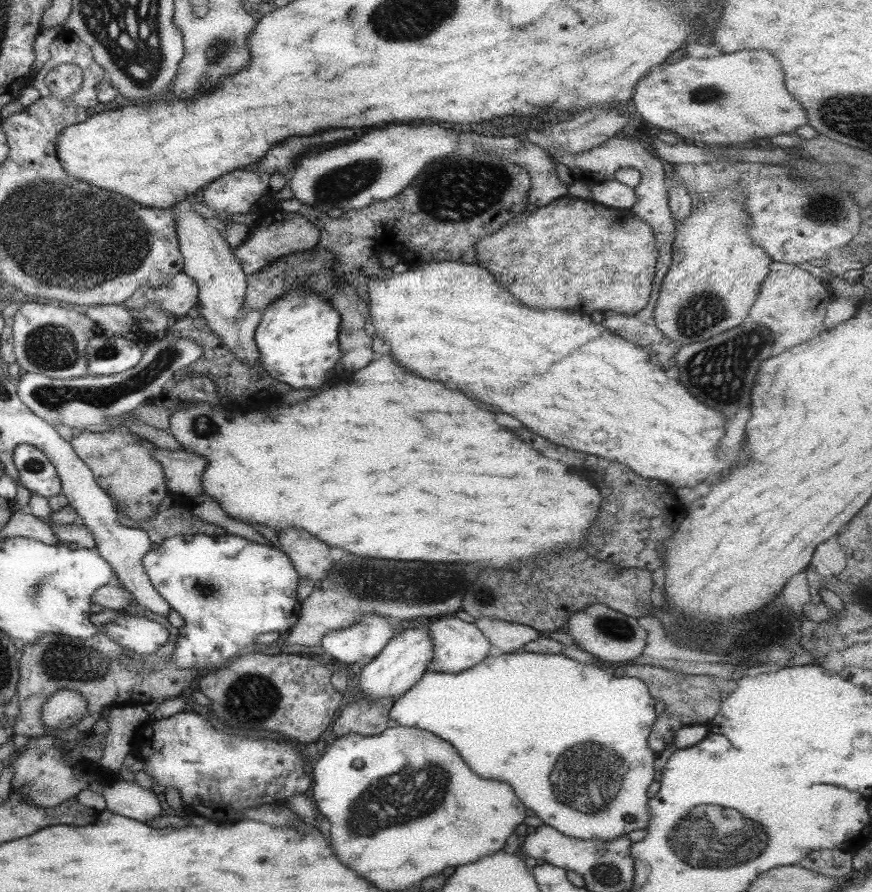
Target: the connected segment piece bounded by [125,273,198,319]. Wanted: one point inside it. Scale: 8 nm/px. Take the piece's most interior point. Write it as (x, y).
(176, 298)

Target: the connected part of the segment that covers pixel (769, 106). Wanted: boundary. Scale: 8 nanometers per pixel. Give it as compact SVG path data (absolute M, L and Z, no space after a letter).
M741 50L705 60L683 57L673 64L665 65L662 70L645 74L637 80L634 91L631 107L639 112L645 122L700 145L748 145L762 137L795 134L793 132L798 126L807 125L807 115L803 107L783 86L781 66L777 64L775 56L765 50Z

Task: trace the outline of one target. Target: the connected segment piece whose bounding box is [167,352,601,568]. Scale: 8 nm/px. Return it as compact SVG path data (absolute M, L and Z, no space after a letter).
M388 352L383 356L379 356L376 360L371 361L369 365L357 369L353 372L352 376L353 378L351 378L349 382L343 382L343 384L339 384L339 386L335 386L335 388L329 388L329 390L317 394L315 398L309 398L309 400L305 400L305 402L297 402L297 404L293 404L293 406L279 406L279 408L269 410L267 414L263 414L263 412L259 412L259 414L253 412L253 418L251 418L251 412L247 412L245 416L243 416L243 414L235 414L235 416L233 416L233 414L229 414L229 412L235 412L235 409L215 408L215 406L212 407L203 402L201 404L188 405L187 408L175 408L173 412L167 416L169 421L167 431L173 435L173 438L181 445L183 450L205 458L206 468L201 474L201 492L207 494L207 496L211 496L230 518L241 520L241 522L255 522L265 525L265 527L275 532L279 532L281 529L291 526L301 526L303 530L307 530L309 534L313 534L313 536L317 536L321 542L325 542L327 546L343 548L343 550L347 550L347 552L351 552L351 554L355 554L355 556L385 558L385 560L425 560L425 562L469 562L469 564L481 562L481 564L493 566L493 568L507 568L509 564L511 564L511 566L513 566L513 564L525 564L525 562L533 560L531 556L535 556L535 554L539 554L539 556L553 554L553 552L555 552L555 554L561 554L561 552L565 552L565 550L577 550L577 548L581 548L581 542L583 542L585 536L587 536L587 528L591 528L593 520L597 518L599 504L601 504L601 496L599 496L597 488L593 488L587 480L583 480L579 474L571 472L567 466L563 466L563 464L559 464L559 462L555 462L555 460L543 458L541 454L537 454L535 450L531 450L529 444L521 442L515 434L511 434L511 432L507 432L505 428L501 428L499 424L495 424L495 416L493 416L491 412L479 410L479 408L477 408L469 398L465 398L461 392L457 392L457 390L447 390L441 382L431 382L431 380L425 380L425 378L413 376L411 372L407 372L405 367L401 367Z

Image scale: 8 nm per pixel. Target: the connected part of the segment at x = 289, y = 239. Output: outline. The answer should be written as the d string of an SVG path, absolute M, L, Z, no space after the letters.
M286 213L280 221L273 221L267 227L249 228L247 236L243 242L235 248L235 256L241 265L241 270L246 275L252 275L257 270L263 269L267 262L272 262L296 251L312 250L317 244L319 238L319 230L305 218L296 213Z

